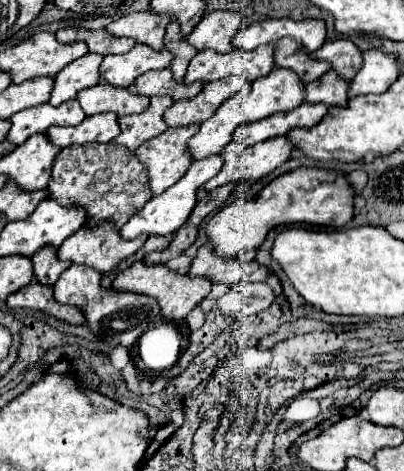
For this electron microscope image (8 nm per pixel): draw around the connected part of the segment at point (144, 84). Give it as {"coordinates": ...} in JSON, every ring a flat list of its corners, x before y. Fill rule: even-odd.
{"coordinates":[[149,70,137,78,137,82,131,86,133,92,143,96,171,96,173,100,193,98,203,88,203,82,183,84,175,82,171,70]]}

